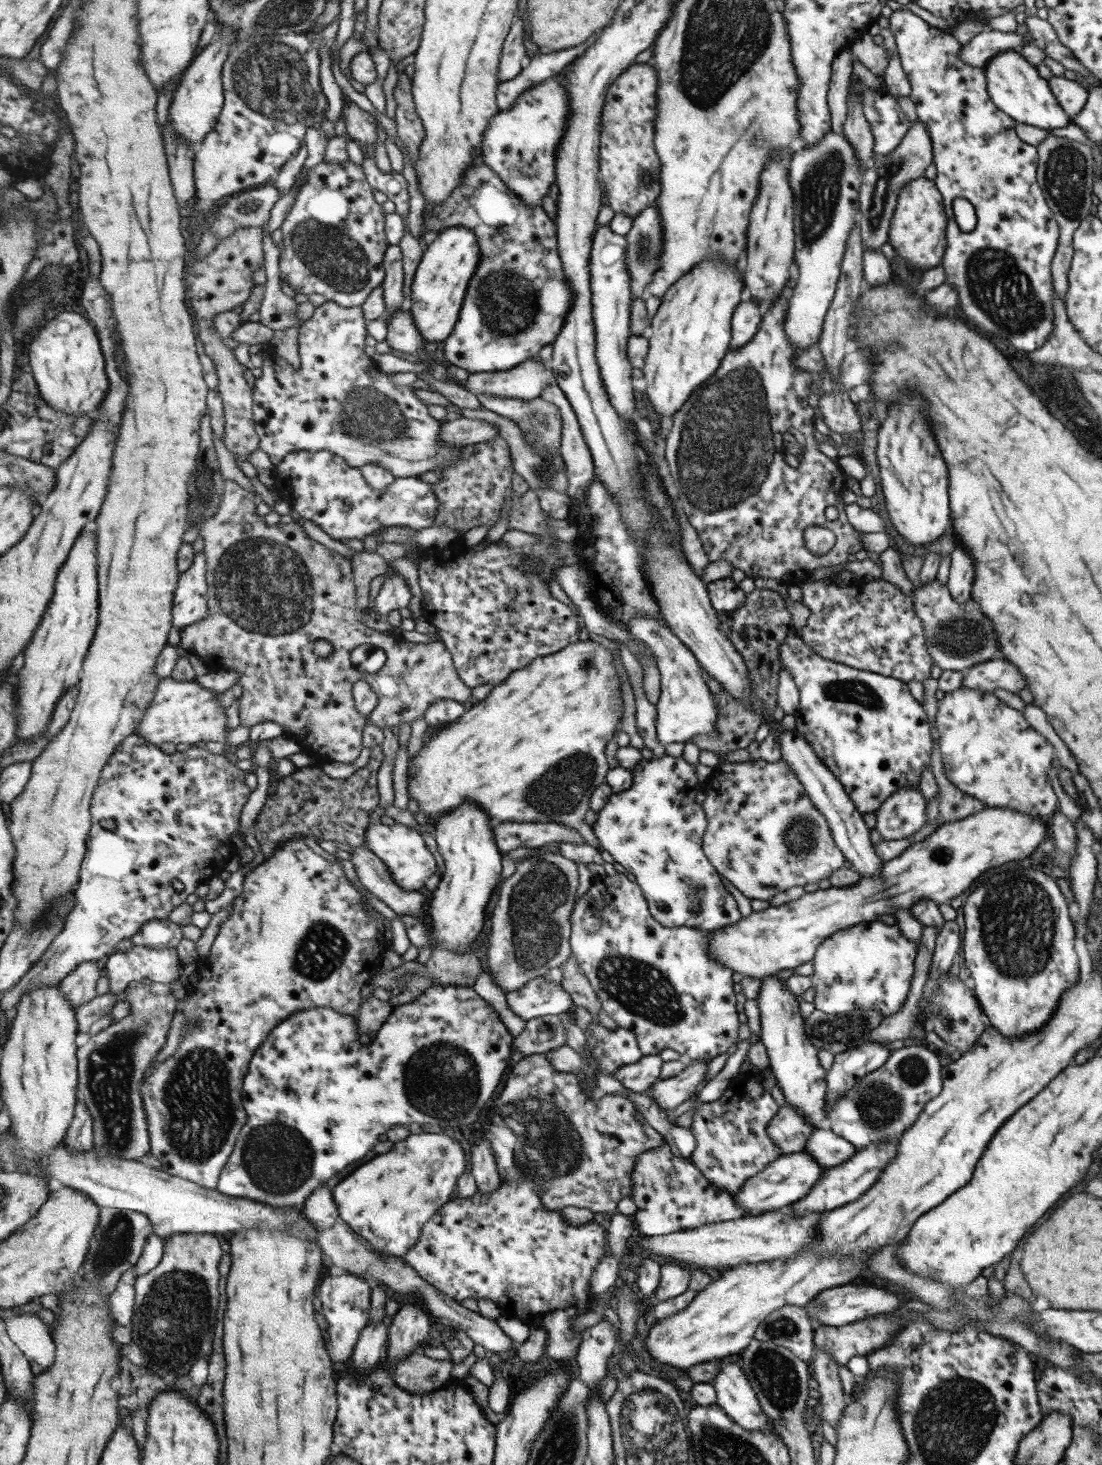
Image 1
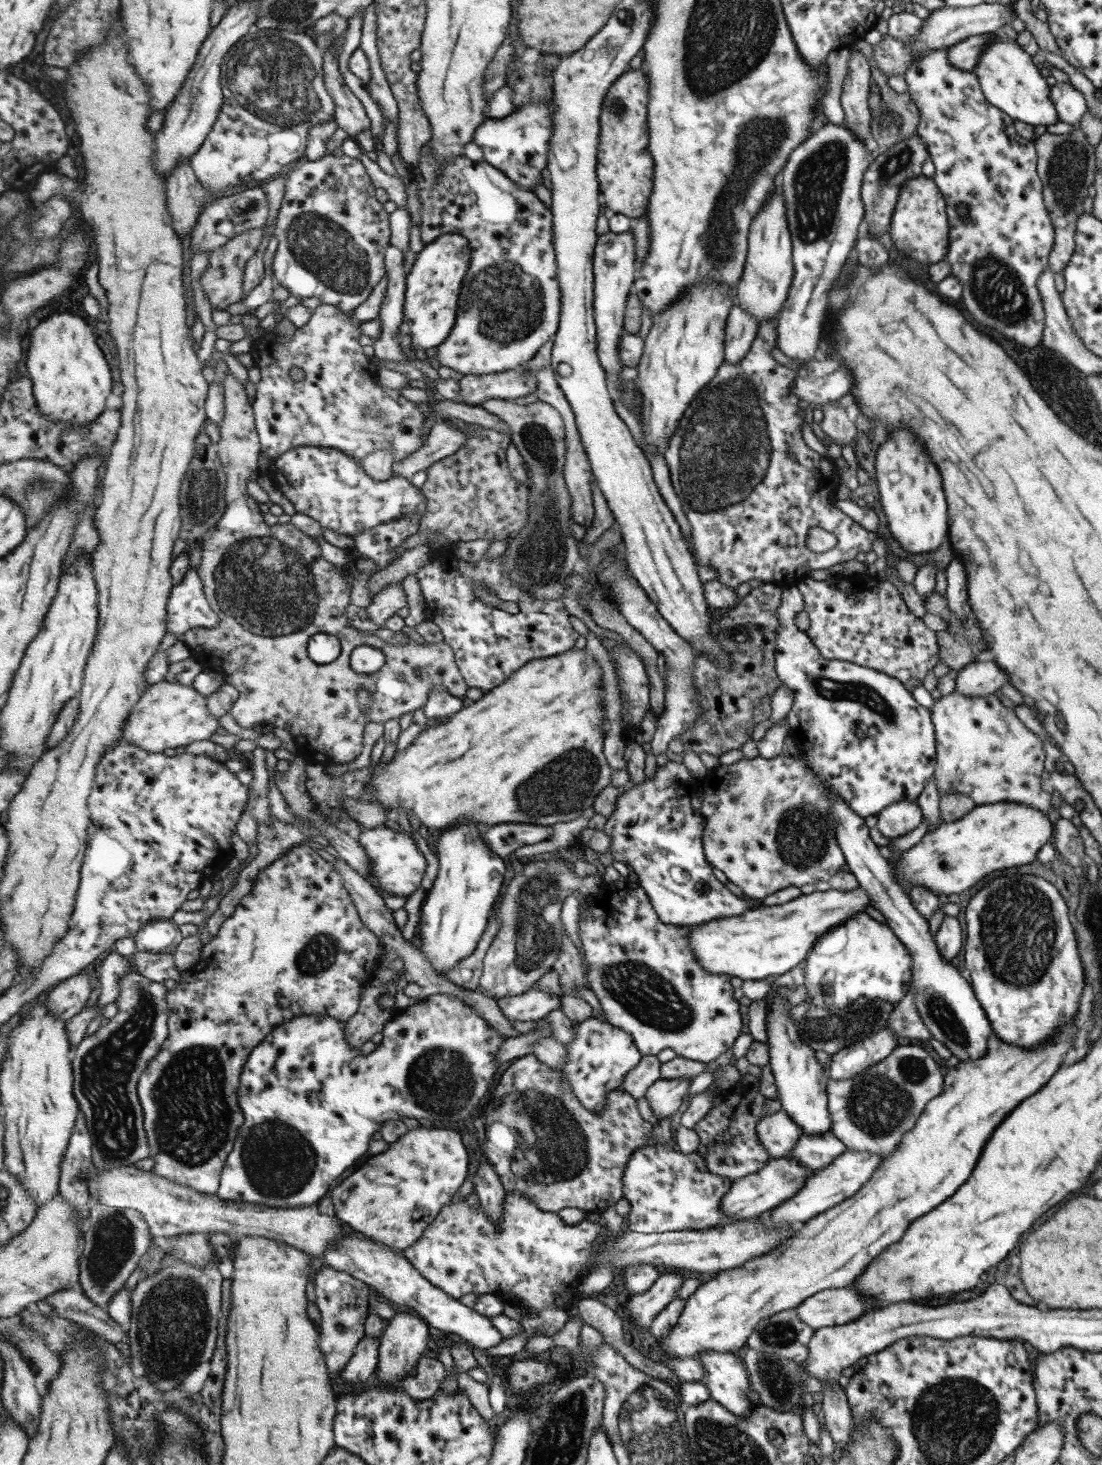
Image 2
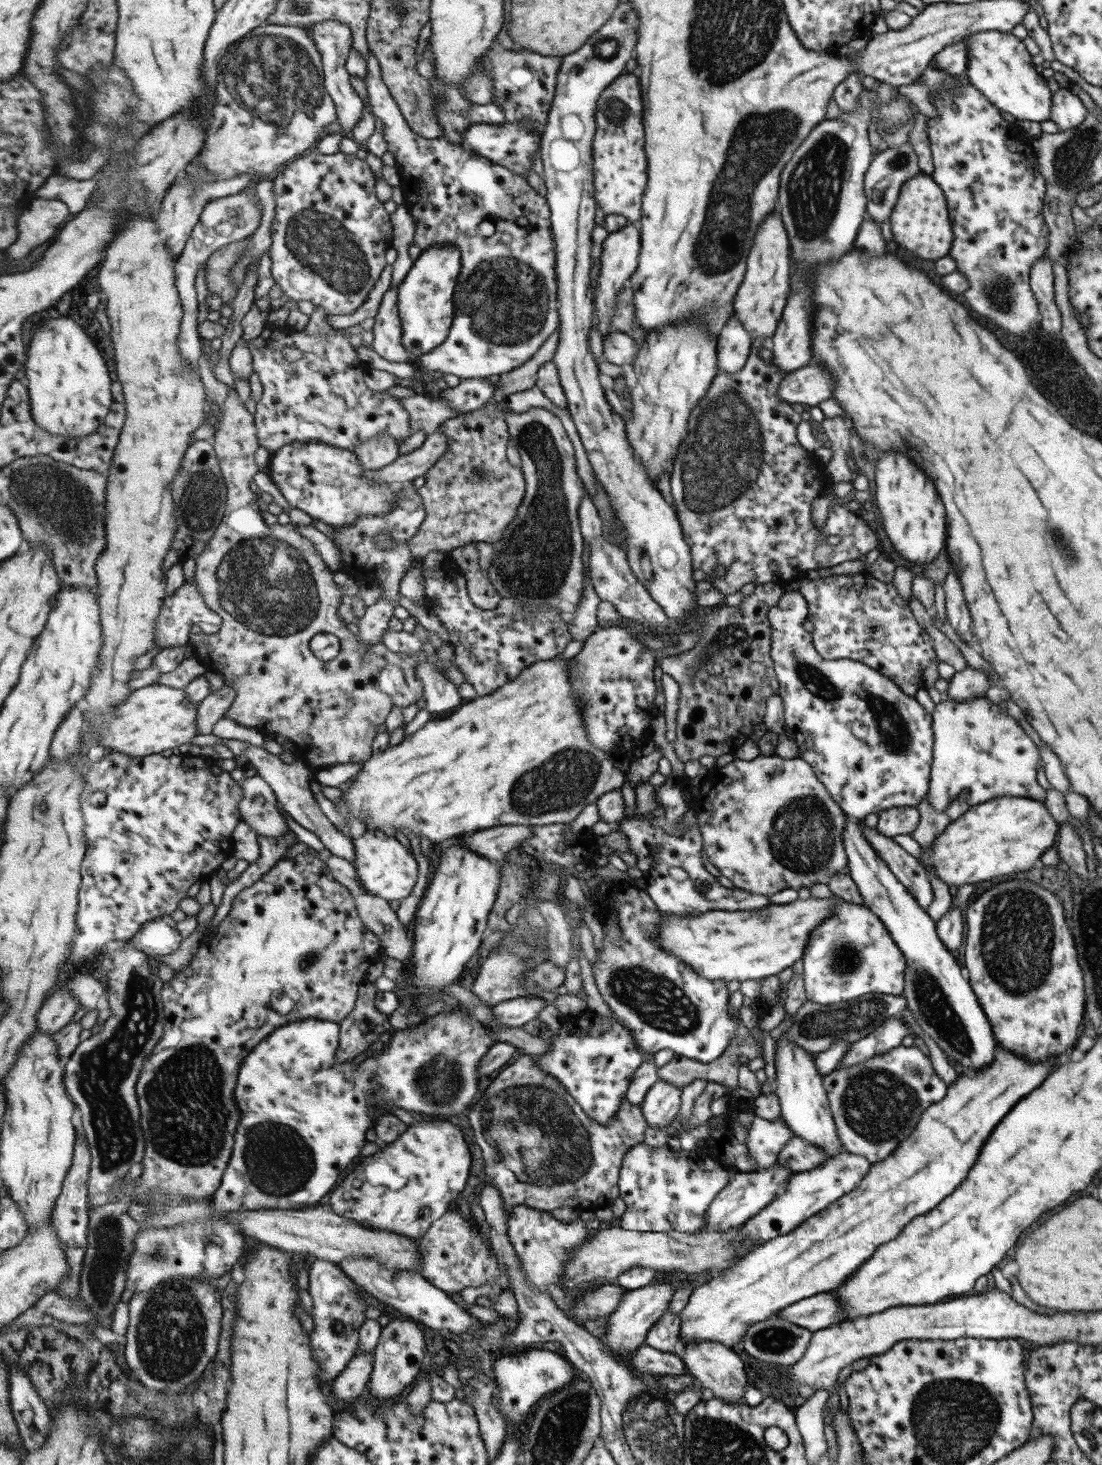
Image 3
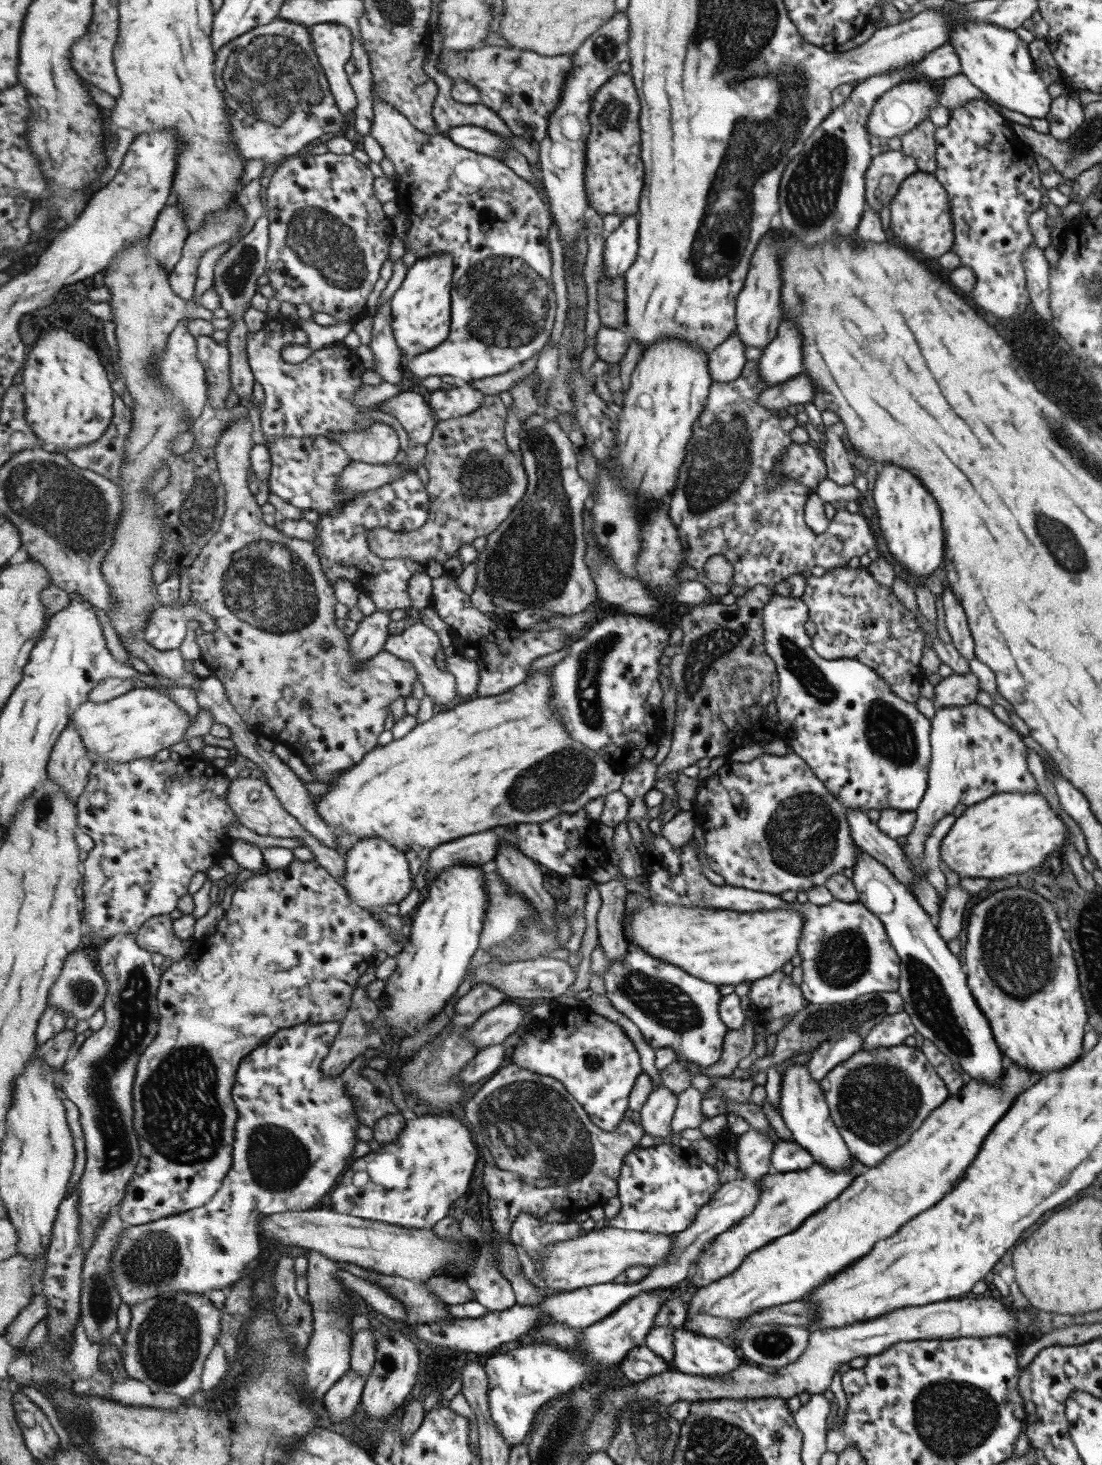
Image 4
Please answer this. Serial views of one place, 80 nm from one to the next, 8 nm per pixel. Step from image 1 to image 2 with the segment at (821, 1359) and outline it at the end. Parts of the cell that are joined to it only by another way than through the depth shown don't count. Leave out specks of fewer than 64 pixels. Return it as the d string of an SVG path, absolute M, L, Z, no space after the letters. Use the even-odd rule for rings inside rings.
M822 1380L822 1400L817 1410L823 1412L823 1421L831 1440L837 1448L844 1448L852 1438L852 1416L846 1396L839 1389L837 1380Z

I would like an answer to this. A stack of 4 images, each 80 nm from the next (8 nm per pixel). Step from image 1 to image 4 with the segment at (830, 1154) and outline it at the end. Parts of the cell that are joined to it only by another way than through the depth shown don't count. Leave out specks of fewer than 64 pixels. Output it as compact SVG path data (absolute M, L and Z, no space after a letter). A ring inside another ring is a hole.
M779 1141L773 1144L769 1156L769 1174L803 1170L815 1165L813 1157L794 1141Z

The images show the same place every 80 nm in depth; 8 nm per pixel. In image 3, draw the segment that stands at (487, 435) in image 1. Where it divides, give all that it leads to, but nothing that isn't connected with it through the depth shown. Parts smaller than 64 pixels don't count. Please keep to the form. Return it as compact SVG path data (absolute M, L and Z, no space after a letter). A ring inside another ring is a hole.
M436 430L423 444L407 455L401 455L389 466L376 471L366 470L366 476L380 484L404 484L425 476L426 472L446 453L448 438Z

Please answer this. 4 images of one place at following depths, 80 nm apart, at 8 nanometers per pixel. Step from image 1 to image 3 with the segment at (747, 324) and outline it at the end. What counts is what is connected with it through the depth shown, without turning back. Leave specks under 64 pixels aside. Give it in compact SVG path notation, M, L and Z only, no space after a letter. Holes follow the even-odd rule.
M732 314L716 340L717 371L737 372L741 369L750 353L751 343L749 333Z

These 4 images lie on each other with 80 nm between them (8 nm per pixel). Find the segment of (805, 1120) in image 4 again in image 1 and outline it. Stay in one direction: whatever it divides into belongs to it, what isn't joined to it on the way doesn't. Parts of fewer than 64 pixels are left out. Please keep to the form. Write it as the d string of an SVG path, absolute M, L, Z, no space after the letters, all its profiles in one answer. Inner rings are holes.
M768 974L760 979L761 988L754 998L757 1001L760 1016L759 1040L763 1043L768 1058L768 1068L775 1077L777 1088L783 1093L785 1105L799 1111L811 1127L816 1128L826 1118L825 1107L826 1072L818 1063L817 1049L808 1039L795 1001L785 981Z

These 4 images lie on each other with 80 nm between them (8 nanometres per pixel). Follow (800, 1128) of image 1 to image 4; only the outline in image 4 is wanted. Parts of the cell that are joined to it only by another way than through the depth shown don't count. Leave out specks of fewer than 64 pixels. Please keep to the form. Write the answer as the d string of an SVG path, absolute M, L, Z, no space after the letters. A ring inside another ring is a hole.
M771 1128L768 1132L757 1132L756 1130L749 1129L742 1135L737 1136L737 1170L739 1174L737 1176L744 1176L745 1178L758 1178L769 1172L769 1156L771 1156L771 1150L773 1150L773 1144L781 1141L781 1138L776 1136L776 1132Z

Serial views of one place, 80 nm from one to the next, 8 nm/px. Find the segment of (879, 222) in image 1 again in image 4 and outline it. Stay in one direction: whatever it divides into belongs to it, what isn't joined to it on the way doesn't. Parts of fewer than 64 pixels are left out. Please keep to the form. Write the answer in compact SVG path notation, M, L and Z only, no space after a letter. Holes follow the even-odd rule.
M874 151L864 172L864 198L867 206L879 212L879 208L893 200L901 182L917 170L915 159L901 151Z

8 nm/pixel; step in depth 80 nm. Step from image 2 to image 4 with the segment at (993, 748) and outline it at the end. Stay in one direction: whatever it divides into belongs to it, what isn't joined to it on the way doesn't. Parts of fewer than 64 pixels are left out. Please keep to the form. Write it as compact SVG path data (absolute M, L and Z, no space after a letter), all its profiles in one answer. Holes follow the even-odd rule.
M978 703L965 706L943 706L930 720L930 761L926 789L917 808L911 832L905 836L902 847L910 870L917 873L923 862L925 837L939 820L950 818L956 804L966 807L997 793L1028 793L1037 791L1037 785L1027 771L1025 749L1021 735L999 721L991 709Z

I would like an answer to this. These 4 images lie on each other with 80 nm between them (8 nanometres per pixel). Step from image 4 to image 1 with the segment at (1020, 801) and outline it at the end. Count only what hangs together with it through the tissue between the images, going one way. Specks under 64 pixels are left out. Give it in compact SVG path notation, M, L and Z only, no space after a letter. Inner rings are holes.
M985 806L961 820L939 824L928 837L909 845L895 858L883 862L877 877L859 878L853 886L843 888L830 886L827 889L804 893L796 900L775 907L769 906L758 912L751 911L748 916L739 917L737 922L729 926L707 932L708 958L732 972L741 973L741 976L757 979L783 969L793 969L803 962L809 962L821 941L838 930L858 922L877 921L878 916L892 914L892 910L899 907L909 910L910 906L920 898L934 900L938 905L943 902L948 903L951 898L965 892L985 870L1030 856L1037 845L1046 838L1047 832L1049 829L1046 819L1038 815L1007 807Z

